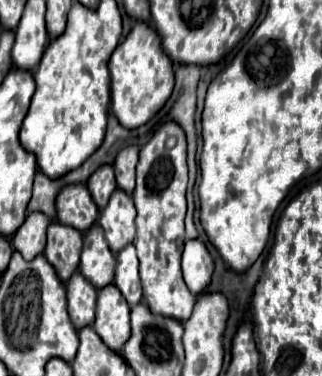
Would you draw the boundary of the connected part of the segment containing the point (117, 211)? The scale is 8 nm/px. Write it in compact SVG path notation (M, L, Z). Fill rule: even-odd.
M116 189L110 197L110 203L100 213L98 219L112 253L122 251L128 243L134 241L136 237L134 217L136 217L136 207L132 197L126 195L122 189Z

